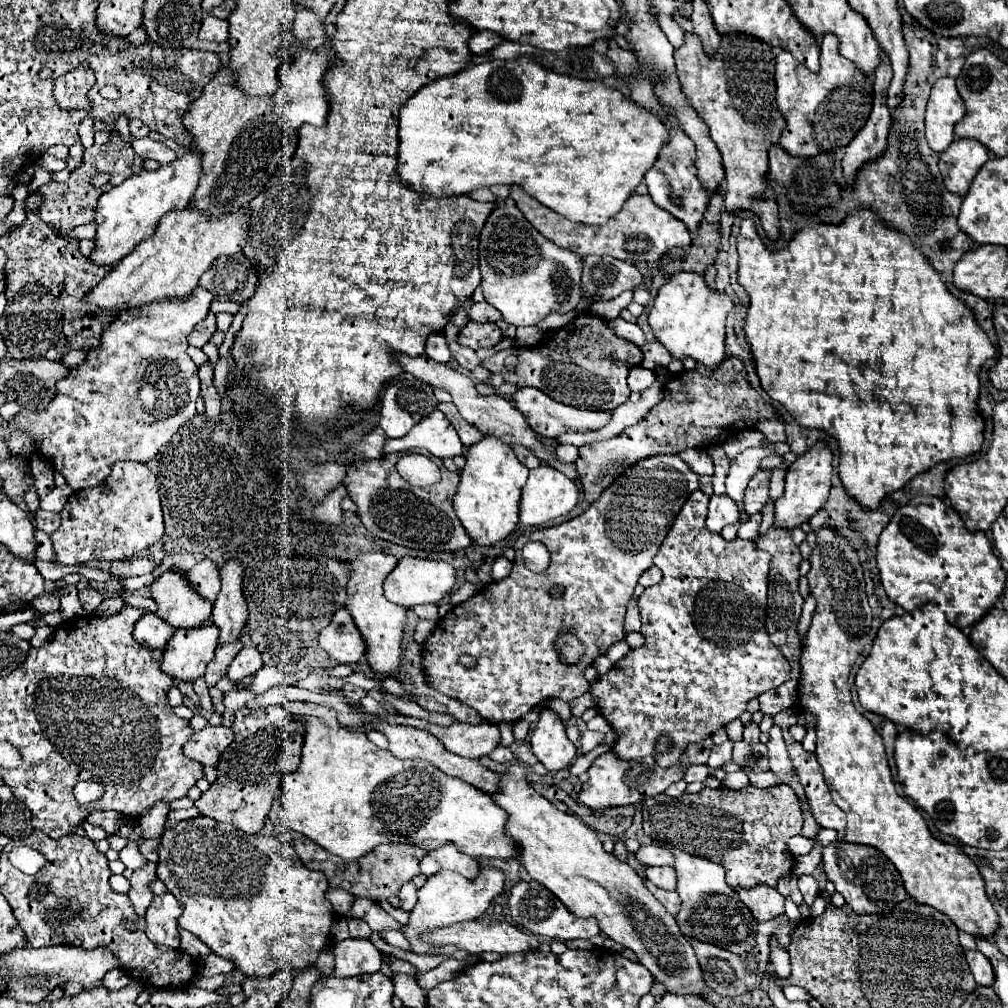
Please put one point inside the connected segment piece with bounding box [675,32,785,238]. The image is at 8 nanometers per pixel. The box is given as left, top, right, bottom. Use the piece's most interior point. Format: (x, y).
(733, 91)

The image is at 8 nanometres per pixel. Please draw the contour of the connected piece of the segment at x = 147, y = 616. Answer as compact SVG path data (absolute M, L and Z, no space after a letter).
M145 612L139 622L135 624L133 630L133 638L143 644L145 648L157 648L163 650L169 642L169 638L173 636L173 628L169 628L169 622L161 622L161 618L157 618L157 614L153 612Z

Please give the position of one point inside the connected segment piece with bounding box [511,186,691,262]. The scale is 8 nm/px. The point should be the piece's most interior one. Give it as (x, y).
(642, 232)

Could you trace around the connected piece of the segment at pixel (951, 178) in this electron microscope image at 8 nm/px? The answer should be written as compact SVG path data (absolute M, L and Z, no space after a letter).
M955 138L949 148L945 152L939 154L939 170L941 170L941 176L945 180L945 186L947 190L959 194L959 196L965 196L969 186L971 186L971 180L973 176L977 174L977 170L989 160L989 150L979 142L979 140L973 140L973 138Z

